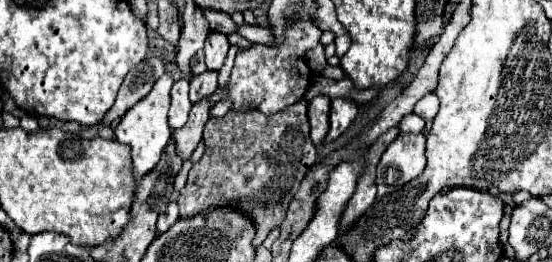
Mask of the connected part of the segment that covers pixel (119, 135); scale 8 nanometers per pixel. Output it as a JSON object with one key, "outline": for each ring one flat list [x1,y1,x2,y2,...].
{"outline":[[170,72,162,74,154,88,150,90,150,94,138,102,136,106,132,106,120,120,120,124,116,126,114,130,114,136,118,142,126,142,130,146,130,158,132,158,132,172,134,172,134,178,142,178,146,176,160,160,160,154,162,150,166,148,166,144,170,142,170,126,166,122,166,102,170,100,170,86,174,84,174,78]]}

